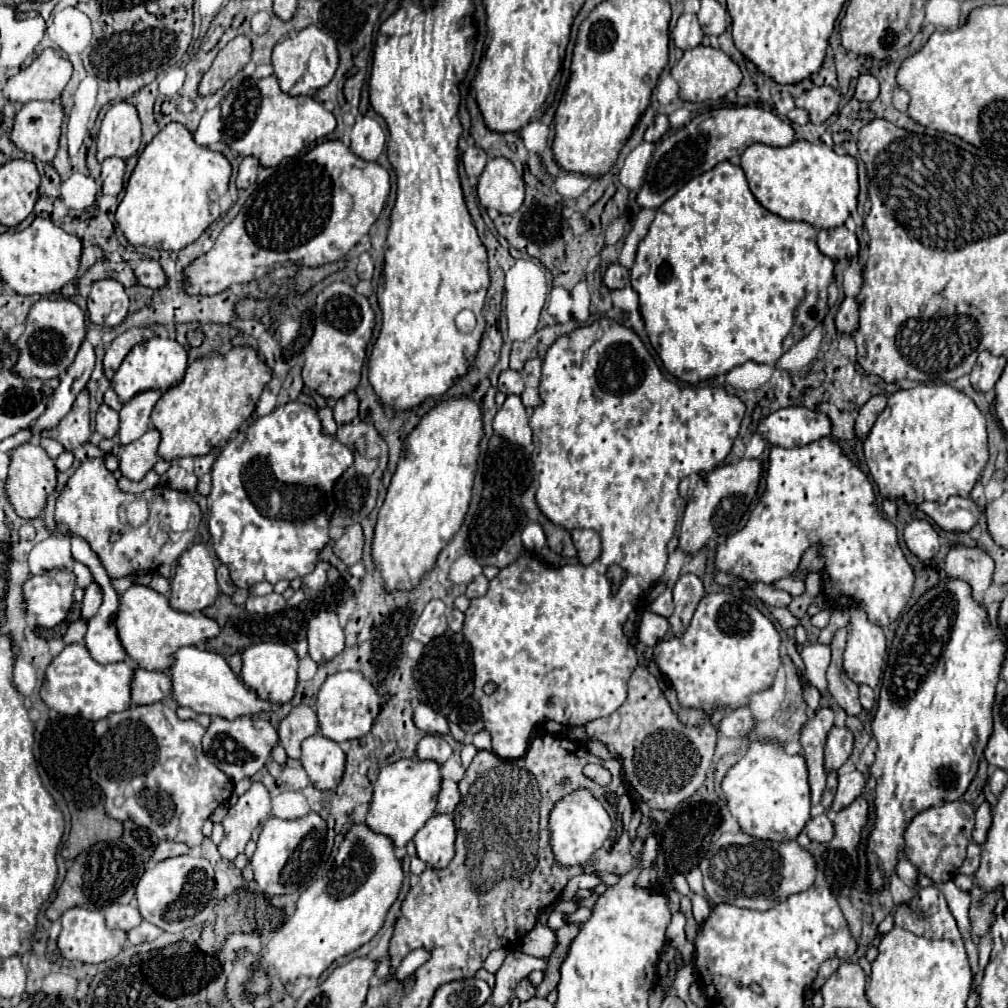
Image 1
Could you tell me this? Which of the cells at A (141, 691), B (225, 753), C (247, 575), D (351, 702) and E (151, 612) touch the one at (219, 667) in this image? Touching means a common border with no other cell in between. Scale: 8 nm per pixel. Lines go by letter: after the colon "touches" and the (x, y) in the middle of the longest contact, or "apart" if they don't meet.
A: touches (171, 686)
B: touches (238, 716)
C: apart
D: apart
E: touches (180, 648)

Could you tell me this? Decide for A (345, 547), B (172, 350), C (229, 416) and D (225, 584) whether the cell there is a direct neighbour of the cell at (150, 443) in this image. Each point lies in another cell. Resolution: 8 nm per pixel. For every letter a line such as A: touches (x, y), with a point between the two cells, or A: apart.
A: apart
B: apart
C: touches (159, 441)
D: apart

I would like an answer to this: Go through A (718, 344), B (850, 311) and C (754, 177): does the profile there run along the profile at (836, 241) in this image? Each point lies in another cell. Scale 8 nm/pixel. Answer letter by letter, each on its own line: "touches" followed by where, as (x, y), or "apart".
A: touches (820, 250)
B: apart
C: touches (833, 227)

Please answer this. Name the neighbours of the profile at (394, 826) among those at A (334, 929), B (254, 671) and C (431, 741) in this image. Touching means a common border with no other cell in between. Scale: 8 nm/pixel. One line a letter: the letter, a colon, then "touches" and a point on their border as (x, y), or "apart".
A: touches (381, 834)
B: apart
C: touches (431, 760)

